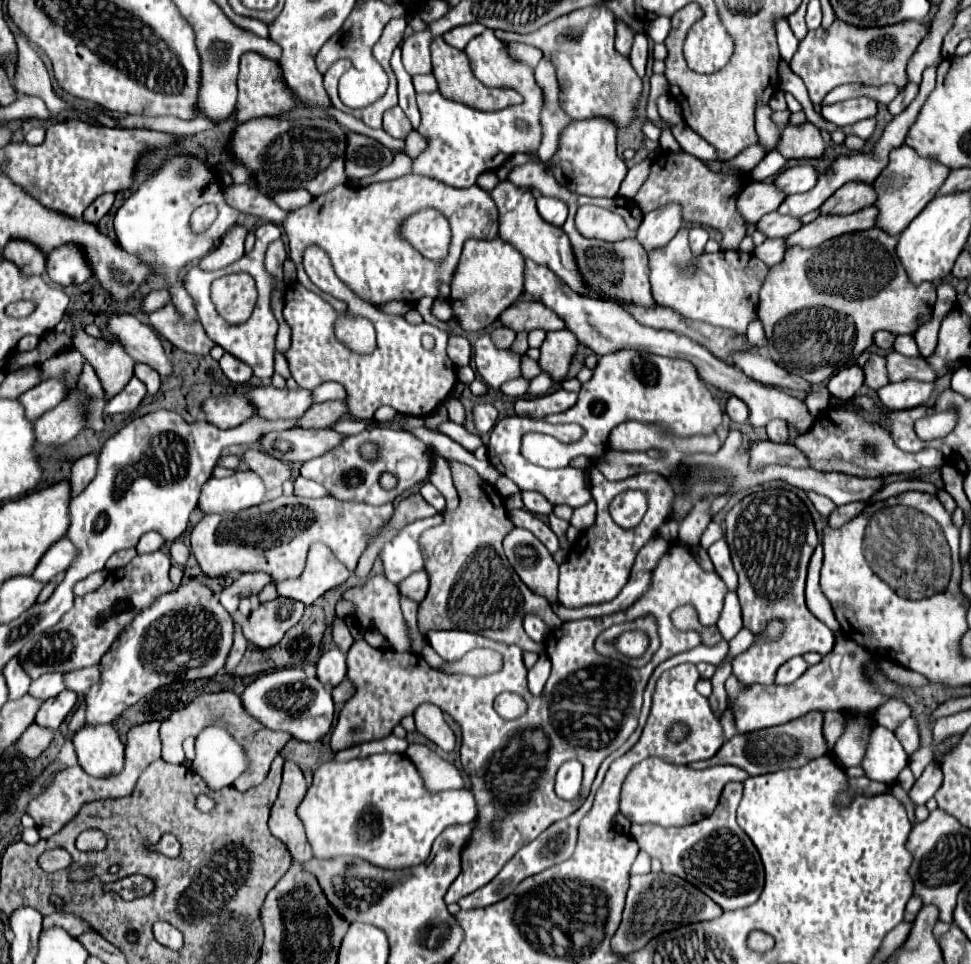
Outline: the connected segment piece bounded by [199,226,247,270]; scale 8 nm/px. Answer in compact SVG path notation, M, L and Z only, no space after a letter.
M243 226L231 228L231 230L221 238L221 244L219 244L217 248L213 248L207 256L201 258L199 268L219 270L219 268L225 268L225 266L229 266L231 262L239 260L239 258L245 254L245 250L243 250L245 236L247 236L247 228L243 228Z

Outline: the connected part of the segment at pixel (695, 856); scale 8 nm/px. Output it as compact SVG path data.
M727 784L719 800L719 816L713 814L709 820L701 820L693 826L663 828L655 824L633 824L631 836L639 848L653 858L659 858L665 874L675 874L701 892L705 892L723 910L739 910L751 906L761 894L763 864L757 848L747 834L739 834L735 822L735 810L743 796L743 784Z

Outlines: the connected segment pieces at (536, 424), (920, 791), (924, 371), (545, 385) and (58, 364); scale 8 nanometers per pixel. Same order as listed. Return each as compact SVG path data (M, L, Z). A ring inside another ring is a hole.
M509 416L503 418L495 424L495 428L491 430L491 440L487 444L489 448L489 462L507 478L511 478L521 490L535 490L541 492L553 506L557 504L567 504L571 508L579 508L583 504L587 504L591 500L591 492L589 486L585 486L585 474L581 470L547 470L541 466L535 466L531 462L525 460L525 456L521 454L521 436L529 434L529 432L541 432L541 434L549 434L553 438L557 438L563 444L575 444L577 440L583 438L583 428L579 424L561 424L561 426L551 426L545 424L541 420L531 420L531 418L523 418L523 416Z
M931 762L931 764L923 770L923 774L921 774L921 778L915 782L915 786L909 790L909 798L911 798L915 804L925 804L929 798L935 796L935 792L937 792L939 786L941 786L941 780L943 780L943 776L941 776L939 764Z
M895 350L887 354L887 372L891 382L915 378L923 382L937 380L937 372L929 366L929 362L923 356L903 356Z
M541 372L537 378L533 378L531 380L531 386L529 386L529 396L543 396L543 394L547 394L553 386L555 386L557 382L551 378L551 374L547 374L547 372Z
M75 348L63 350L61 354L49 358L47 362L41 364L43 380L45 380L45 378L51 378L51 376L63 376L63 372L65 372L65 376L67 376L69 382L71 382L69 388L73 390L73 388L75 388L75 382L77 382L77 378L79 378L79 374L81 374L83 362L85 362L85 358L83 358Z

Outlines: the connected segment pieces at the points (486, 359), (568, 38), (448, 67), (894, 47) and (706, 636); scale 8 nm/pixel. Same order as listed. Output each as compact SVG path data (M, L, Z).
M481 334L473 346L473 358L479 376L489 388L499 390L501 384L521 378L521 354L501 350L493 344L489 334Z
M583 8L583 10L575 10L567 16L555 18L555 22L545 24L537 32L525 34L523 42L537 46L557 66L557 76L559 76L559 84L561 84L561 106L573 120L605 116L605 118L615 120L617 126L627 126L633 120L633 108L641 94L643 82L633 72L633 66L629 64L629 60L615 52L615 46L613 46L615 16L607 8Z
M435 38L431 44L431 56L433 56L433 72L439 84L439 92L443 92L445 98L451 98L455 102L463 102L475 110L501 110L513 104L521 104L523 96L515 90L507 90L507 88L487 88L483 84L479 84L479 80L473 76L471 68L469 68L469 60L465 56L465 52L445 44L443 38Z
M835 20L829 30L807 32L789 66L805 82L813 104L819 104L833 88L851 82L861 82L867 86L881 86L891 82L903 88L907 78L907 60L913 56L915 48L927 32L929 26L919 24L915 20L899 22L895 26L885 28L855 28L851 24Z
M715 625L709 628L701 627L698 632L700 633L702 638L702 644L707 646L714 646L723 639L722 635Z

